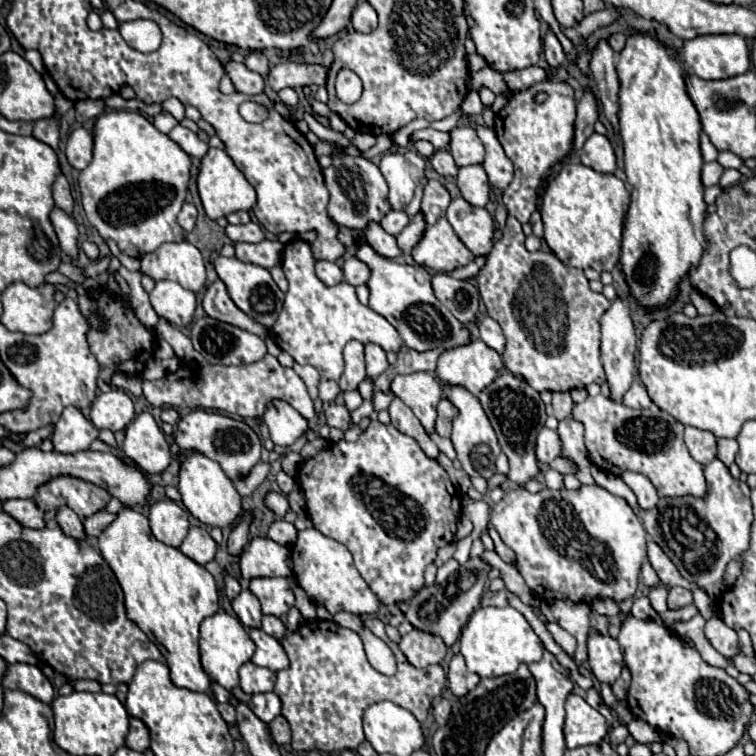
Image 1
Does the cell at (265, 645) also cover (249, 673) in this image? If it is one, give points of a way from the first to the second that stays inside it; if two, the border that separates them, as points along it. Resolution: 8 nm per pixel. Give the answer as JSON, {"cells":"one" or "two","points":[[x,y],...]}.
{"cells":"two","points":[[251,661],[254,664],[257,664],[258,666],[269,668],[271,671],[274,671],[276,673]]}

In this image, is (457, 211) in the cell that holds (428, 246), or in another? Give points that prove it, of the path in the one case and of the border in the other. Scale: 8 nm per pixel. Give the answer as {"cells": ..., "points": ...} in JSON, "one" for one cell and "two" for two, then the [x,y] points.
{"cells":"two","points":[[445,217],[448,219],[450,226],[456,231],[458,238],[468,247],[468,250],[474,253],[475,257]]}

